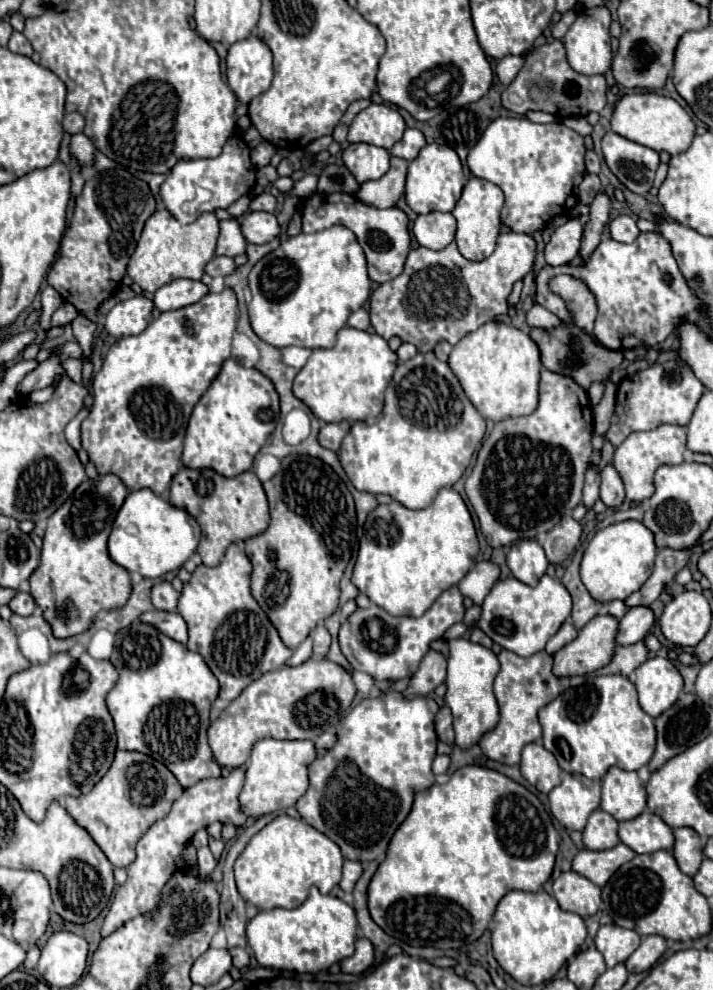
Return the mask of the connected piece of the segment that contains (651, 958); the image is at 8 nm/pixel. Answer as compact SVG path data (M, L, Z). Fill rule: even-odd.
M645 936L641 946L627 958L625 966L629 972L645 972L649 970L665 952L667 940L663 936Z

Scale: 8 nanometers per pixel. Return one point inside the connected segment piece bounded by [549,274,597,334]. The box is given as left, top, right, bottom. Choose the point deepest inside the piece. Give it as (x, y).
(580, 301)

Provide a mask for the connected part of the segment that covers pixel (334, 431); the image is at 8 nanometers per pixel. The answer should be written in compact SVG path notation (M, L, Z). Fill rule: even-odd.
M335 422L335 424L325 424L319 432L319 444L325 446L327 450L333 450L337 452L343 438L347 436L351 424L349 422Z

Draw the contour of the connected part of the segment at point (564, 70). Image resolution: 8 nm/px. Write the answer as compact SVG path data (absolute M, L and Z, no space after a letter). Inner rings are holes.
M553 40L543 44L541 48L531 50L525 56L525 66L517 74L517 78L503 90L503 106L515 114L525 114L527 110L549 112L557 118L567 116L587 116L589 112L601 112L605 106L607 84L603 76L583 76L575 72L567 58L565 46L561 40Z

